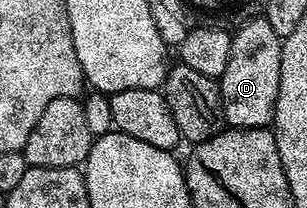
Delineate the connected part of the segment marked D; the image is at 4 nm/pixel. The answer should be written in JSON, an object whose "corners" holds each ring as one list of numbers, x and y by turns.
{"corners":[[262,16,249,20,232,34,232,55,226,64,226,72,218,79,224,120,229,127,249,130,267,127,272,120,278,100,278,80,282,68,282,39,270,28]]}

